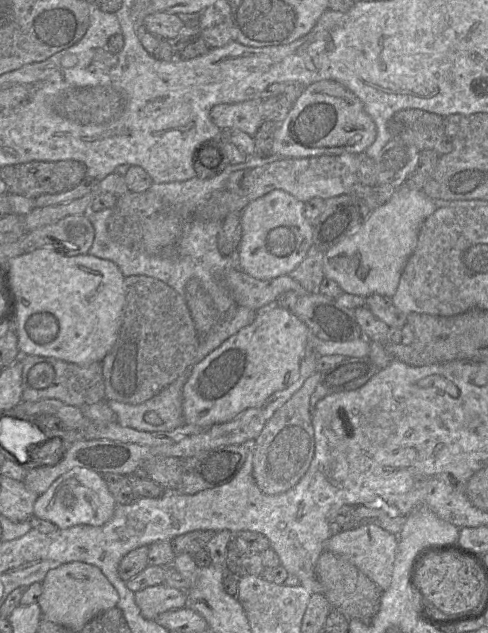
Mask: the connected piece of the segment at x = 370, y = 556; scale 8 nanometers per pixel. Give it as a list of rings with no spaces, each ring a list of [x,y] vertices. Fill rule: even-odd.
[[[366,523],[351,530],[334,533],[325,541],[324,550],[348,559],[382,591],[385,591],[391,584],[397,545],[396,535],[373,523]]]

